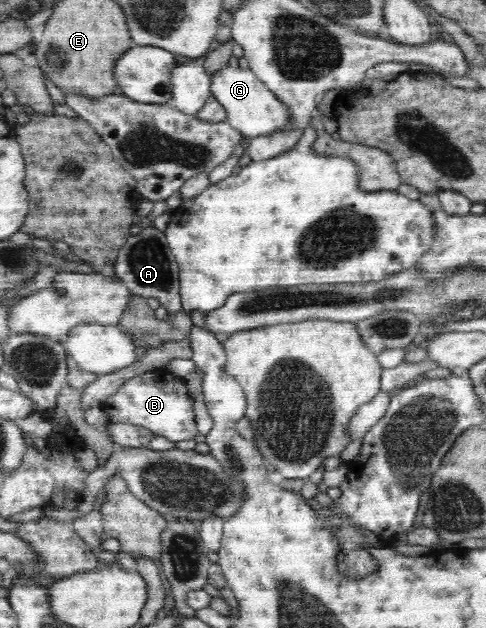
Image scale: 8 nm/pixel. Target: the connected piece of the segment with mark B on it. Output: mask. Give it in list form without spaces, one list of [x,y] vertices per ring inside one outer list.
[[[156,368],[129,379],[129,382],[119,387],[101,406],[109,422],[141,426],[161,435],[169,442],[188,441],[199,435],[194,422],[193,402],[184,378],[175,377],[165,368]]]

